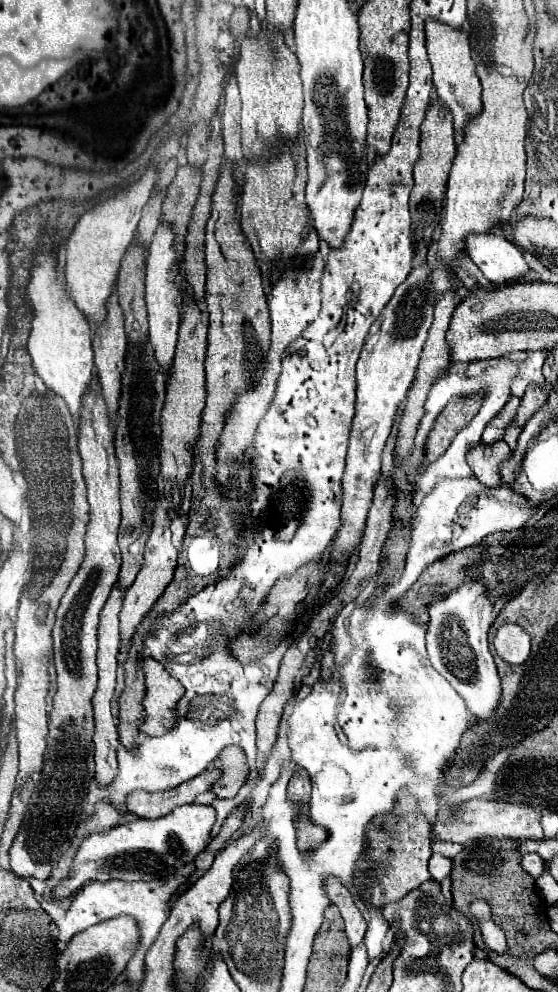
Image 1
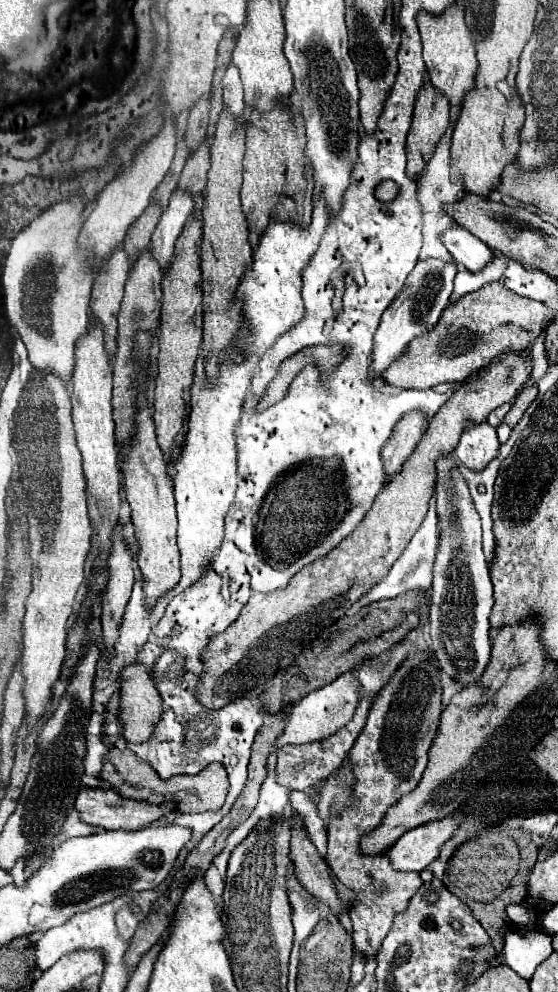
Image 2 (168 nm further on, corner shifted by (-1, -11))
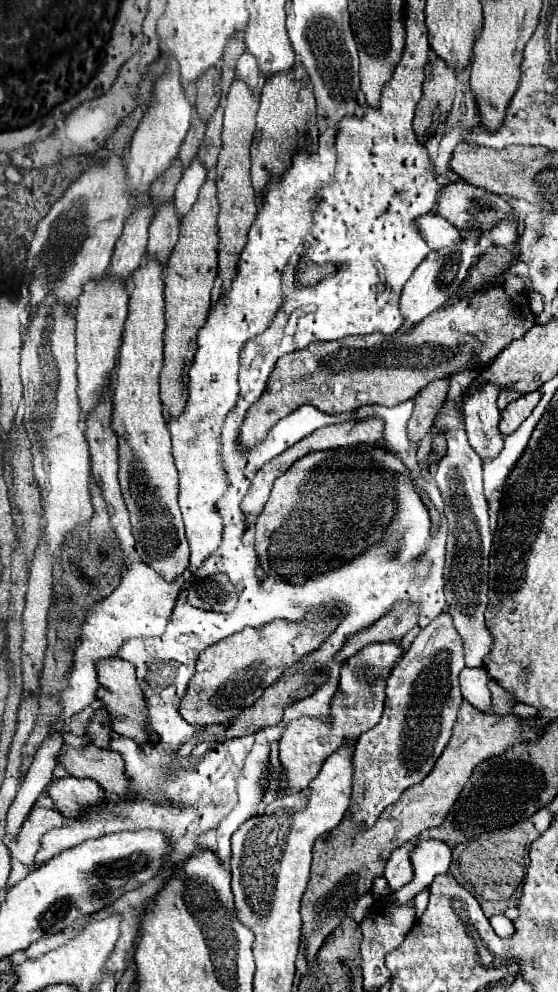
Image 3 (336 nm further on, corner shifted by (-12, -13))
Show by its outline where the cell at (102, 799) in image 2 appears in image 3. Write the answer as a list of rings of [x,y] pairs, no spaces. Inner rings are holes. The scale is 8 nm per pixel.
[[[59,777],[49,783],[45,795],[51,797],[55,809],[65,817],[79,817],[87,807],[103,801],[101,787],[91,779]]]

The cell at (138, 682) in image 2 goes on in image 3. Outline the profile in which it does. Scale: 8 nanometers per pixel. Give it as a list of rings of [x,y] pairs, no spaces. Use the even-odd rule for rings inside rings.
[[[109,657],[105,661],[97,661],[97,699],[103,703],[103,709],[111,717],[111,729],[119,735],[133,737],[139,743],[147,741],[147,735],[143,731],[147,721],[147,707],[141,695],[141,687],[135,681],[135,667],[129,661],[121,661],[119,657]]]

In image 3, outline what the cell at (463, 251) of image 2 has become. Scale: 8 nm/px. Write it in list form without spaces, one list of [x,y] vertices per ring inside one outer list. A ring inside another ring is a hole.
[[[439,215],[421,217],[421,221],[417,221],[417,229],[421,229],[421,237],[425,237],[429,249],[449,247],[461,239],[459,229]]]

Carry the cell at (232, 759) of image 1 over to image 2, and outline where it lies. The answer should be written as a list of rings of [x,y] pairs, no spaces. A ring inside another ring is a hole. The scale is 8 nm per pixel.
[[[112,747],[108,757],[104,759],[104,767],[100,777],[104,781],[108,781],[112,787],[116,787],[120,791],[122,797],[132,797],[132,799],[144,799],[150,803],[162,803],[162,801],[174,801],[178,803],[178,809],[182,813],[204,813],[204,811],[218,811],[228,795],[230,783],[228,783],[228,775],[226,769],[222,767],[222,763],[212,763],[206,769],[202,769],[198,775],[190,777],[190,775],[178,775],[174,779],[162,781],[160,775],[142,759],[134,757],[130,749],[116,749]]]

